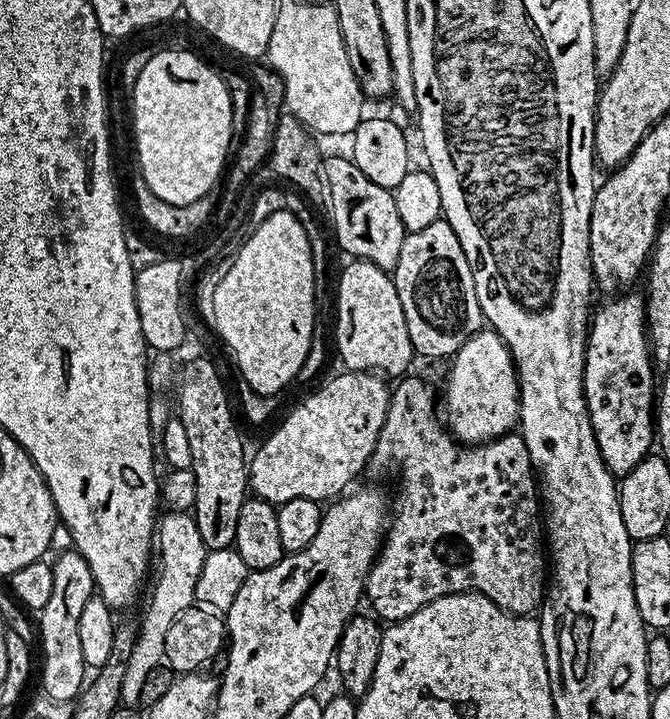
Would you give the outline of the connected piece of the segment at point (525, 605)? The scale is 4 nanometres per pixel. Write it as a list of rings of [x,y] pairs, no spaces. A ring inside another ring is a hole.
[[[408,374],[403,377],[399,381],[400,384],[397,386],[397,388],[393,387],[391,389],[389,398],[388,398],[388,413],[386,414],[386,418],[382,422],[382,430],[378,434],[378,438],[376,439],[376,445],[374,446],[374,450],[372,451],[372,458],[370,461],[371,467],[376,468],[384,468],[387,466],[388,463],[393,460],[394,463],[396,463],[396,468],[398,471],[400,471],[400,481],[396,484],[396,501],[391,501],[390,504],[390,512],[391,516],[390,519],[387,521],[386,524],[386,535],[383,537],[380,551],[376,554],[376,559],[372,565],[372,568],[368,571],[368,576],[364,580],[364,591],[363,595],[365,597],[368,596],[370,599],[372,599],[372,608],[371,611],[375,613],[377,617],[381,621],[384,622],[395,622],[397,620],[405,620],[406,618],[410,618],[415,614],[418,610],[422,610],[425,606],[427,606],[430,602],[434,602],[438,598],[442,598],[443,596],[455,596],[457,592],[478,592],[480,595],[485,596],[486,598],[490,598],[490,602],[494,602],[500,609],[502,609],[504,612],[511,612],[514,616],[526,616],[532,613],[535,613],[537,609],[541,607],[542,601],[545,599],[546,596],[546,572],[544,576],[544,564],[546,568],[546,552],[544,549],[544,552],[542,549],[540,549],[540,540],[542,544],[542,504],[541,501],[538,499],[538,480],[537,477],[534,475],[534,469],[532,466],[532,459],[530,458],[530,454],[526,450],[526,442],[523,440],[523,438],[518,434],[505,434],[502,436],[495,437],[491,440],[486,440],[483,442],[476,442],[473,443],[471,446],[461,446],[457,441],[454,439],[451,431],[443,423],[440,424],[438,421],[436,421],[436,400],[438,404],[438,396],[436,393],[436,396],[434,393],[431,392],[430,389],[428,389],[428,384],[424,380],[419,380],[418,377],[412,376],[413,374]]]

